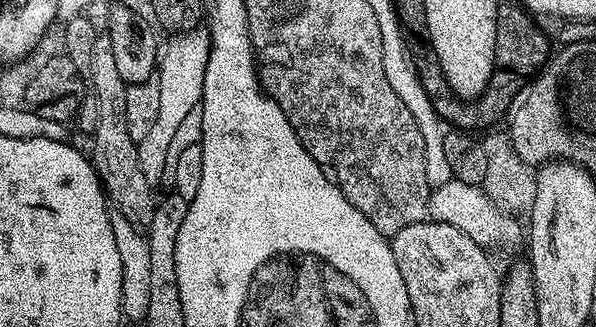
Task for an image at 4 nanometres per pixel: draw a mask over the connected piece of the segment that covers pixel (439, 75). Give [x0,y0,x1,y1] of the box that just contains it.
[409,38,525,130]

